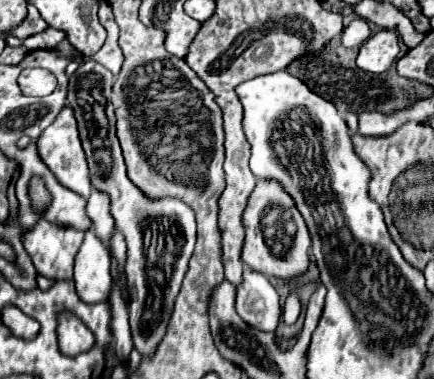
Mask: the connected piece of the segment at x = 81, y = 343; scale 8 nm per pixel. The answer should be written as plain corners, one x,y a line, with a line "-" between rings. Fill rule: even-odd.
73,314
59,316
57,334
59,334
59,346
61,346
61,350
65,350
67,356
85,352
95,342
95,338
87,330
87,326
83,326
83,322
79,322
79,318
75,318

